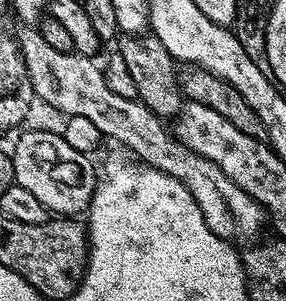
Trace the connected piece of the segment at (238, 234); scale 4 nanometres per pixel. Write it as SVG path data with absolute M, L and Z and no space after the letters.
M34 28L25 29L19 35L20 52L26 62L28 80L31 82L33 95L36 95L50 107L64 113L65 117L82 116L91 121L103 137L117 140L121 149L129 148L137 161L143 162L166 175L173 176L178 182L198 196L208 196L208 200L200 200L198 210L202 210L202 218L206 218L206 226L218 234L218 238L228 241L233 246L251 245L261 239L260 231L266 228L264 207L242 186L234 186L210 158L202 158L194 150L190 150L176 139L161 117L140 103L139 99L122 98L106 85L104 71L96 64L93 57L76 52L55 50L46 43L46 38Z

